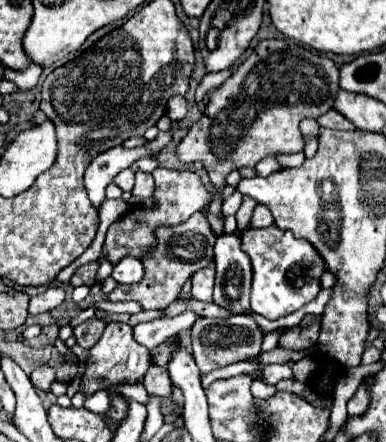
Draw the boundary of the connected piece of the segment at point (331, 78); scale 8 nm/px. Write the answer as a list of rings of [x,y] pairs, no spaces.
[[[267,39],[261,41],[253,53],[237,67],[231,79],[227,79],[221,87],[217,87],[211,93],[211,99],[207,103],[207,109],[203,117],[189,129],[187,137],[177,147],[177,157],[181,163],[185,161],[201,161],[205,169],[209,171],[211,183],[217,189],[213,195],[213,201],[209,205],[209,213],[224,218],[221,213],[223,203],[223,187],[227,185],[227,175],[233,169],[239,167],[255,167],[263,157],[277,155],[277,153],[301,153],[305,147],[303,135],[299,131],[299,123],[307,117],[317,119],[325,115],[333,107],[333,97],[339,89],[339,67],[327,59],[313,55],[309,49],[291,43],[291,41],[279,41],[279,39]]]

